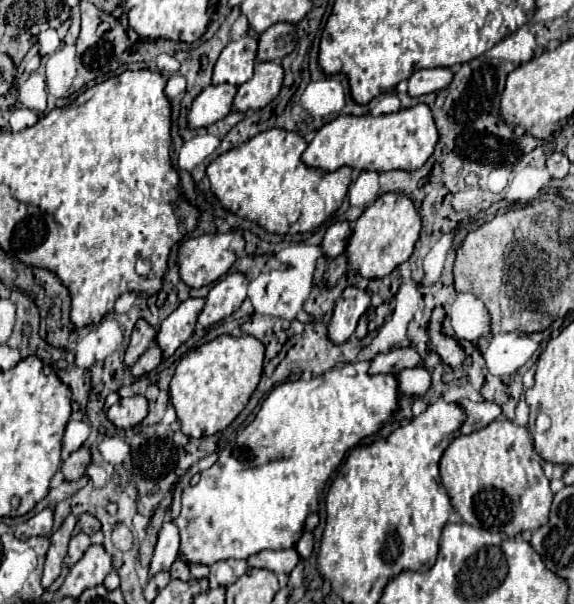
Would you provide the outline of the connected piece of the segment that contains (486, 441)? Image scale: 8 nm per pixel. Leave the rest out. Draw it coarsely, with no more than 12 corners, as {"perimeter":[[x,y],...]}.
{"perimeter":[[495,420],[443,452],[463,522],[515,536],[553,492],[527,428]]}

